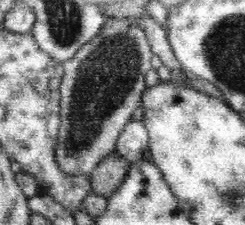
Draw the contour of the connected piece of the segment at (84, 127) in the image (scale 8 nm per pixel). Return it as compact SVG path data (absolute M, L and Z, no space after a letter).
M110 17L104 23L100 34L88 44L84 44L70 60L64 61L64 78L60 82L60 132L56 138L54 159L60 170L69 175L89 175L98 162L113 154L118 136L126 122L134 116L134 110L141 106L143 94L147 90L146 72L152 68L152 49L145 30L136 22Z

